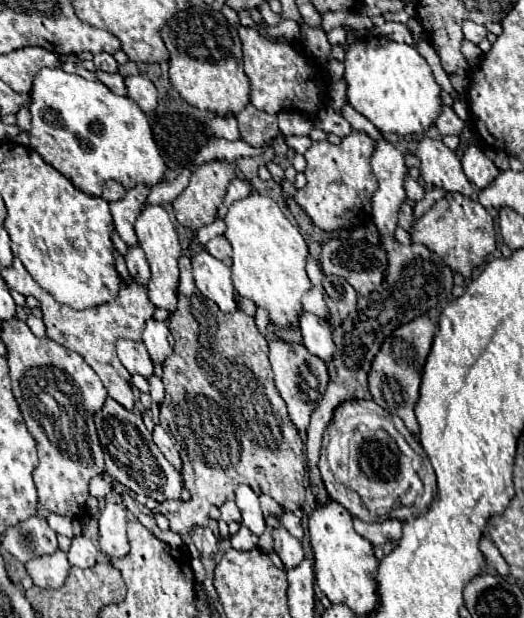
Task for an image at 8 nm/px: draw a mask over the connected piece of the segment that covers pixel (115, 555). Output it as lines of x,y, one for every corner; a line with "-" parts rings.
107,503
99,517
99,547
111,559
123,559
129,551
125,535
127,517
121,503

